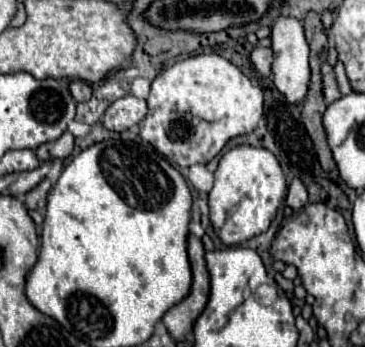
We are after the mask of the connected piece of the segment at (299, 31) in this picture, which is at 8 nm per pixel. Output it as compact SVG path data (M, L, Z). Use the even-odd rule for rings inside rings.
M278 17L272 27L272 51L274 51L274 63L272 63L272 75L276 89L286 97L292 105L302 105L302 101L308 95L308 83L310 83L310 67L308 67L308 43L304 37L302 23L294 17Z

